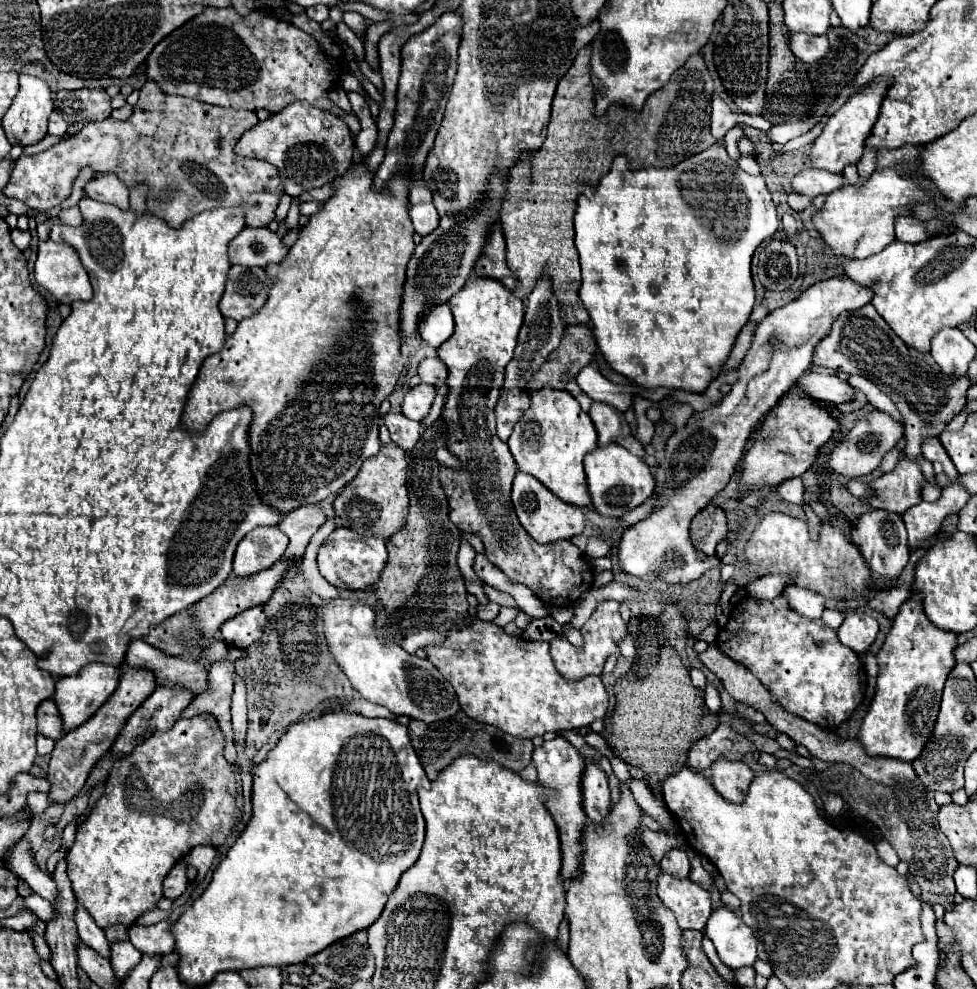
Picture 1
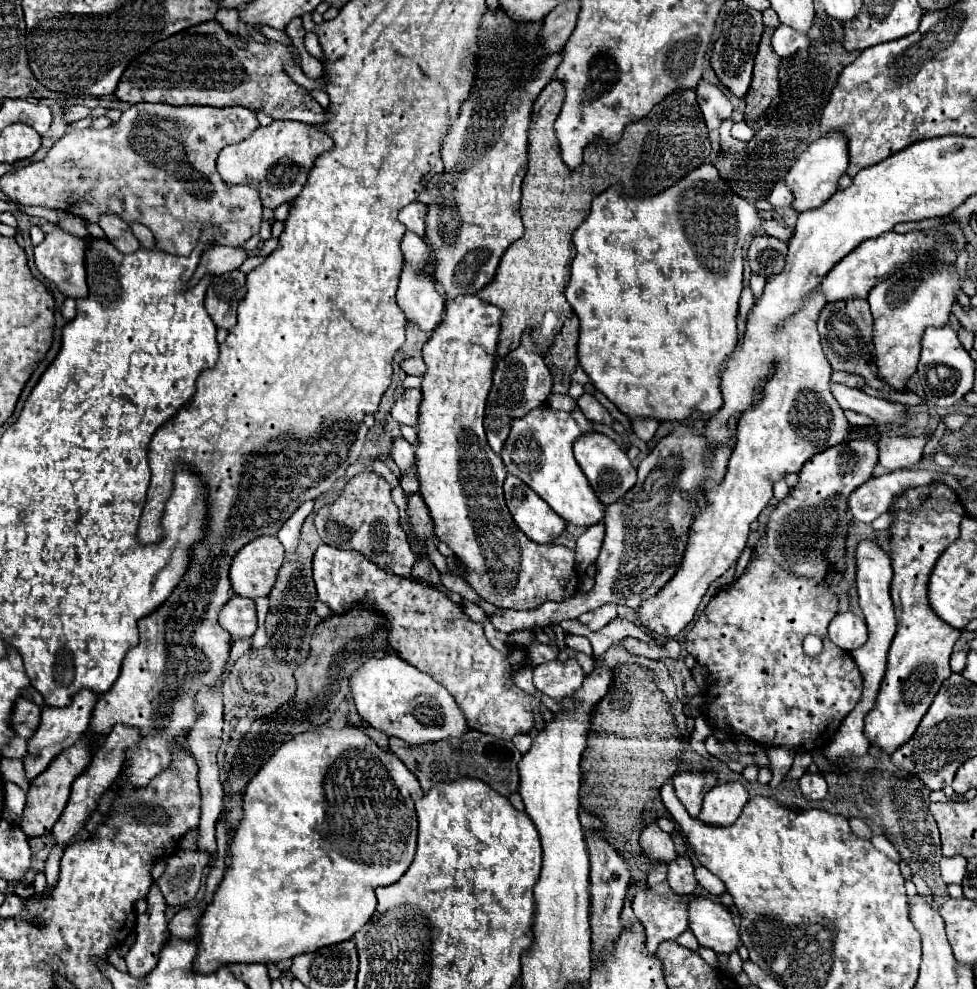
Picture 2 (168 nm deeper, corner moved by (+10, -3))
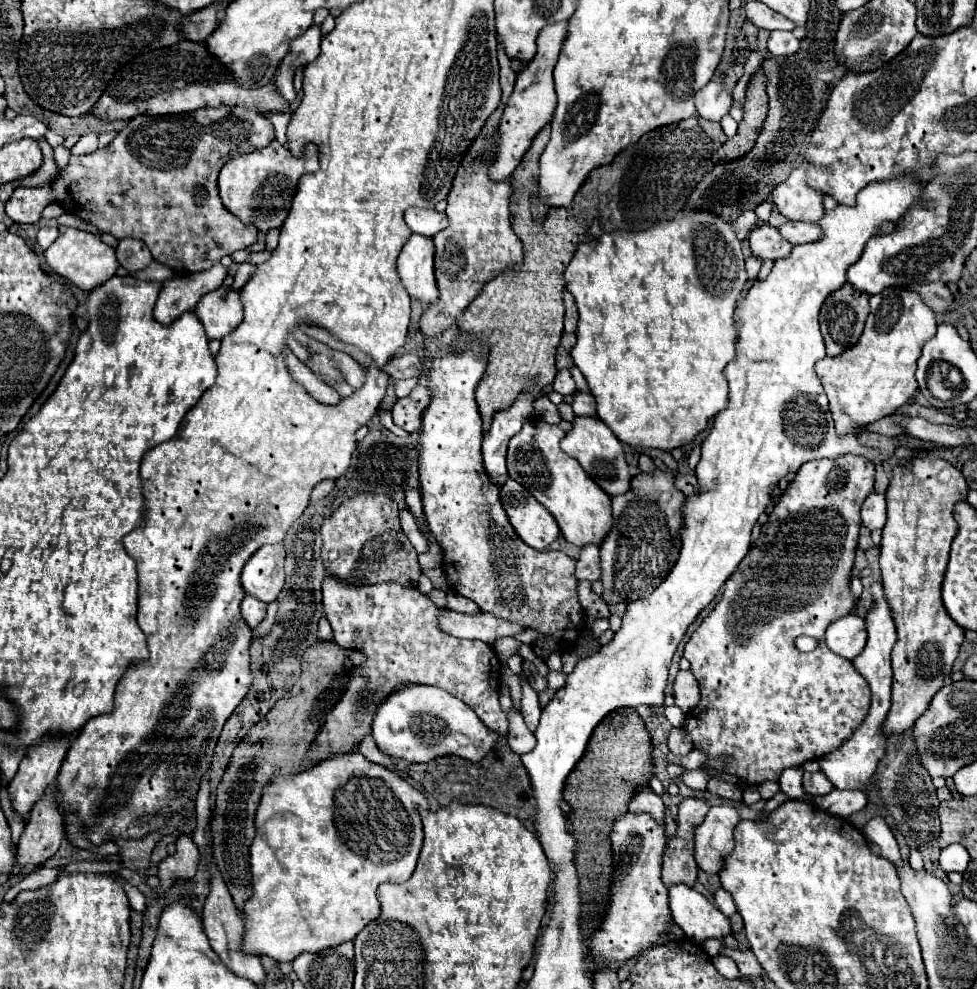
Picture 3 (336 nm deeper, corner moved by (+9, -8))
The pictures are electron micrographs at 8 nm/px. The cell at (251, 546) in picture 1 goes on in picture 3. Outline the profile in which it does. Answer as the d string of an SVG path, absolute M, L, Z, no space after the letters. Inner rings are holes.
M260 547L242 569L242 587L262 603L272 603L284 587L284 547Z

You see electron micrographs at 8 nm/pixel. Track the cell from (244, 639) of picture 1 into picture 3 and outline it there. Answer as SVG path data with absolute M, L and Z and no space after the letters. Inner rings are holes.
M246 595L242 599L242 605L240 605L240 613L242 613L242 619L248 623L250 629L254 629L264 617L266 617L266 605L260 603L258 599Z

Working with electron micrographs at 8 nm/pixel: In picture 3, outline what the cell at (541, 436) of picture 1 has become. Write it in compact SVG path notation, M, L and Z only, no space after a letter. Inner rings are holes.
M530 419L524 423L522 431L510 439L508 445L508 475L520 481L556 519L562 535L584 547L588 543L600 545L606 533L612 529L610 497L584 473L578 461L560 449L560 441L566 431L558 425L550 425L542 419Z

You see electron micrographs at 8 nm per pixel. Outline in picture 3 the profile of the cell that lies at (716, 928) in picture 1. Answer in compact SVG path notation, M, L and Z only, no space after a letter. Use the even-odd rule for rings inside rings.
M670 887L670 913L694 943L704 943L706 939L724 941L732 933L728 917L692 887Z

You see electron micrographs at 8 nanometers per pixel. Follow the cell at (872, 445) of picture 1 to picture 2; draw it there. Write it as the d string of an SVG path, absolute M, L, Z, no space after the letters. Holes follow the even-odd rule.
M861 438L861 440L855 440L855 442L845 442L843 446L833 446L825 452L819 452L815 454L813 458L809 458L803 468L799 470L799 482L795 488L791 488L791 492L787 494L787 498L783 498L777 508L771 512L769 516L769 522L767 522L767 528L765 528L765 536L757 542L757 548L755 548L755 554L753 554L753 560L747 564L745 572L733 582L729 584L725 590L721 590L709 604L707 608L703 610L703 614L697 618L695 626L689 630L689 634L685 636L685 648L687 652L703 666L709 670L709 676L711 676L711 686L709 690L705 690L705 702L703 702L703 718L709 722L709 726L713 730L721 730L729 736L745 736L749 738L751 742L757 742L765 748L791 748L791 750L803 750L803 752L813 752L813 750L821 750L825 748L835 732L839 730L841 722L845 720L845 716L857 706L859 698L861 698L861 690L863 690L863 678L861 678L861 672L859 668L855 666L855 660L851 658L849 652L841 650L839 646L835 646L829 636L827 636L827 626L829 622L835 618L837 614L837 596L829 590L827 586L827 570L829 570L829 564L825 560L825 552L829 548L829 540L835 532L835 526L839 524L839 520L843 520L845 512L847 512L847 502L849 502L849 496L853 490L859 488L859 484L865 484L871 476L873 476L873 468L877 464L877 446L875 446L875 440L873 438ZM807 634L815 634L823 640L823 652L817 654L817 656L807 656L803 652L803 638Z

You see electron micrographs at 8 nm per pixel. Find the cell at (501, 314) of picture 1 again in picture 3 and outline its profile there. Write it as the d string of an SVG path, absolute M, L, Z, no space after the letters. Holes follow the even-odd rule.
M458 337L440 351L438 357L432 359L432 367L428 371L428 387L432 391L432 401L424 409L422 429L420 429L420 447L418 447L418 473L420 473L420 491L424 517L428 521L430 533L438 541L444 551L444 573L448 575L452 589L458 595L472 599L482 611L492 613L496 617L504 617L510 621L518 621L524 627L536 629L542 637L550 637L554 641L536 641L534 653L542 659L550 655L550 651L558 649L560 641L574 643L584 625L584 611L578 603L576 583L574 581L574 559L562 551L538 551L528 547L510 525L506 511L500 503L500 485L492 483L482 461L482 417L474 399L474 391L482 381L488 363L488 347L480 339L472 339L466 343L462 351L454 347Z

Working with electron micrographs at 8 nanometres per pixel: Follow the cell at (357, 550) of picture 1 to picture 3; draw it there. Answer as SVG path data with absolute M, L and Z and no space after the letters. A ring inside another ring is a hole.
M324 575L322 581L322 607L324 613L332 625L334 631L334 641L340 643L340 647L356 647L360 649L368 659L360 667L356 667L356 675L352 677L352 683L348 683L348 691L344 693L344 699L328 713L328 719L318 733L314 747L306 755L306 767L332 755L332 753L344 753L352 751L366 733L370 733L370 723L372 723L372 711L376 711L376 703L388 695L388 691L404 685L404 683L424 683L424 685L434 685L440 689L446 689L454 697L462 699L468 707L476 711L480 721L490 729L496 731L498 735L506 735L510 721L508 713L502 709L498 701L498 677L500 677L500 661L492 645L484 641L462 641L458 637L448 635L446 631L440 629L438 621L444 609L436 607L432 599L418 589L408 589L402 587L396 581L386 581L386 583L376 583L376 585L348 585L346 581L340 581L334 575Z

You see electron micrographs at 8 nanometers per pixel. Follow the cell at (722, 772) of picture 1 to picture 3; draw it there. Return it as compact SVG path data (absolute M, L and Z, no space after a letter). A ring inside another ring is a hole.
M728 803L710 807L706 819L696 827L694 857L700 869L706 873L718 873L722 869L722 859L734 847L732 831L738 821L738 811Z

